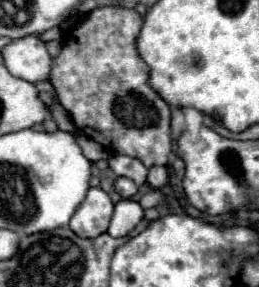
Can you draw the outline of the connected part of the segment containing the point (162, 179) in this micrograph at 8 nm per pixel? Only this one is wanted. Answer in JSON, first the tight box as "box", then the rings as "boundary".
{"box":[148,167,168,187],"boundary":[[[150,167],[148,169],[148,185],[162,187],[168,181],[168,167]]]}

